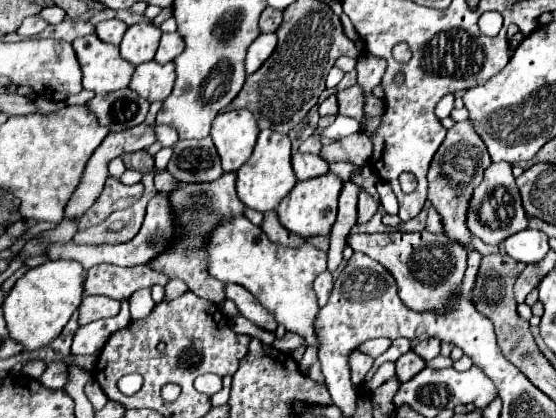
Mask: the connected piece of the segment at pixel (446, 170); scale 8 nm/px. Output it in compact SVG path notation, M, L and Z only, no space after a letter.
M466 119L466 121L456 123L454 127L448 129L448 135L446 135L444 143L440 145L440 149L436 151L430 171L428 171L428 185L430 185L428 187L428 201L442 217L444 235L448 239L460 243L462 247L466 247L468 253L474 249L472 247L472 233L466 225L468 203L472 199L474 189L480 185L484 171L490 167L490 163L492 161L490 161L484 141L476 133L474 123L470 119Z

